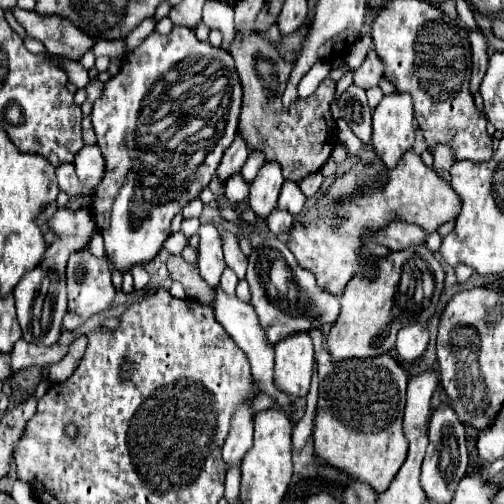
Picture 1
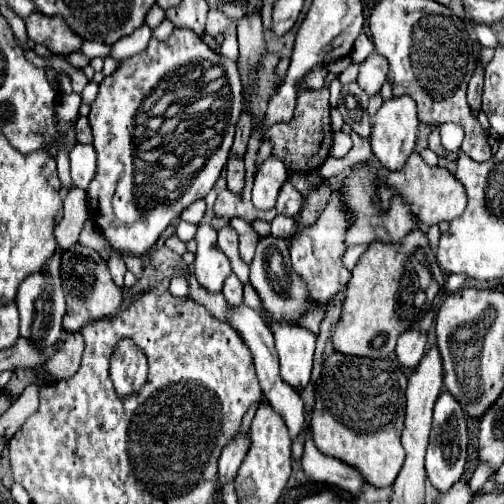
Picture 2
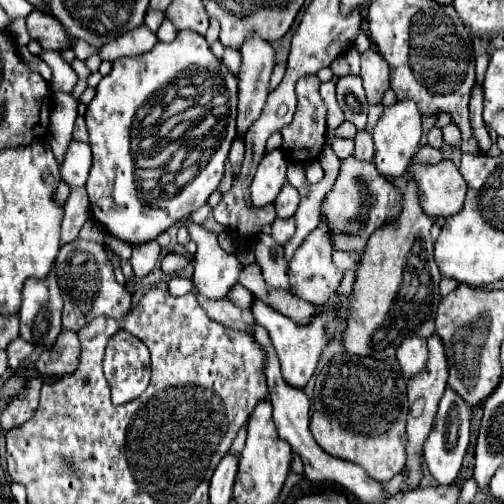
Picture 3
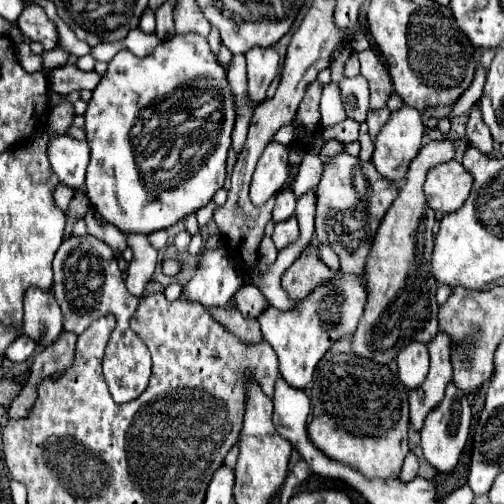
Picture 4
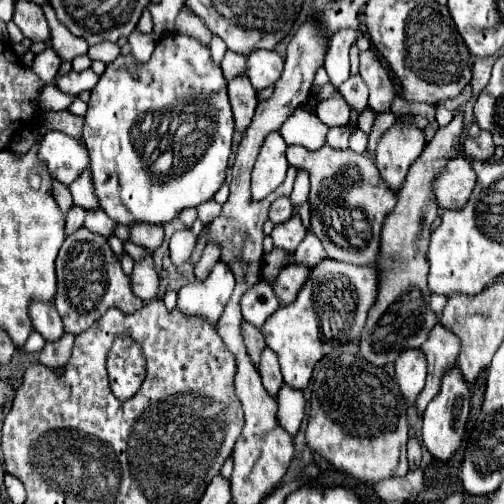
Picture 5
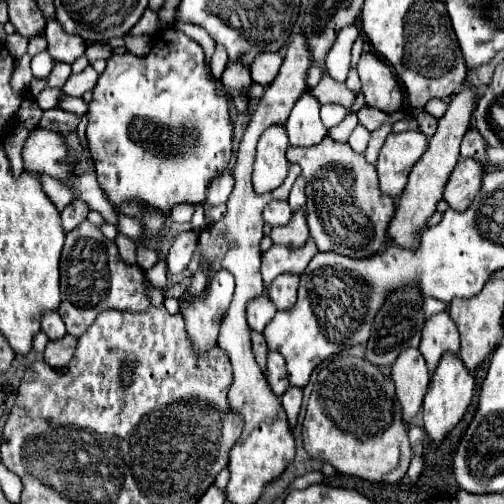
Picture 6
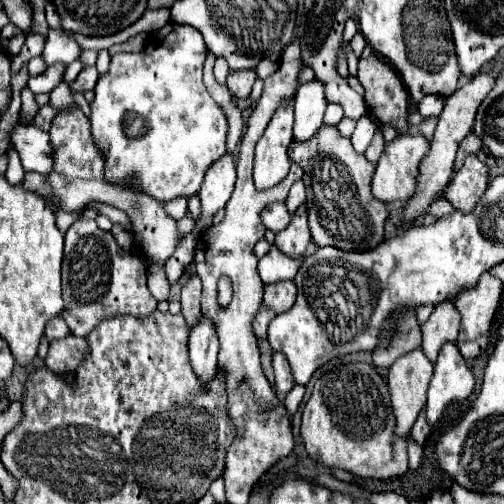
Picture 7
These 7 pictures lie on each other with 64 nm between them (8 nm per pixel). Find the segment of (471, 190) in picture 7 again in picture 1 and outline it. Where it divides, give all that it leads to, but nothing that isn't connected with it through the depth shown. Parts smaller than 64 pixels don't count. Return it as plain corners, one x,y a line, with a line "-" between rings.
408,150
402,158
400,164
396,164
396,168
384,166
382,160
374,160
374,162
356,162
348,172
344,172
342,176
338,176
330,188
326,188
324,196
314,202
308,212
294,224
294,228
290,230
288,236
288,248
292,250
292,254
296,256
296,260
314,272
318,284
328,290
330,294
342,294
348,280
352,276
356,276
356,272
360,272
362,264
372,260
372,256
362,256
360,250
364,248
364,232
378,232
382,228
386,228
392,220
400,218
404,222
412,222
422,226
426,232
434,232
438,230
440,224
444,224
446,220
454,218
460,212
460,198
458,194
452,190
452,186
448,182
444,182
432,168
428,168
418,154
414,154
412,150

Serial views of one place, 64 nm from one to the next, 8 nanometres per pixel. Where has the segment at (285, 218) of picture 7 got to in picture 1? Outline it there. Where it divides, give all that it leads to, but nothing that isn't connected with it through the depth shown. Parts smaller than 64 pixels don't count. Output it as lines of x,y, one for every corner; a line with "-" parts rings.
286,182
282,186
282,192
280,192
280,200
278,200
278,208
280,210
288,210
290,214
300,214
302,208
304,208
304,202
306,202
306,196
302,194
300,186
296,182

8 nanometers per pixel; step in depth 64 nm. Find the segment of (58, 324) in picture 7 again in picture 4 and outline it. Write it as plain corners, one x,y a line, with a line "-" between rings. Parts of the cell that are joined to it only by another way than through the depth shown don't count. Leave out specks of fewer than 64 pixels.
28,288
24,294
24,320
22,336
32,338
40,348
52,344
62,332
62,312
54,298
54,292
38,292

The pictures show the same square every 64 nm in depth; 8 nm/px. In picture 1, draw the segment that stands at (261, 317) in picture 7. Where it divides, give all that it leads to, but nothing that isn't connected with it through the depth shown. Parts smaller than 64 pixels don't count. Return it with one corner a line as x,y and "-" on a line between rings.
226,268
226,270
222,272
222,278
220,278
220,286
224,288
224,292
230,294
230,296
234,296
234,294
236,294
236,282
238,282
236,274
234,274
230,268

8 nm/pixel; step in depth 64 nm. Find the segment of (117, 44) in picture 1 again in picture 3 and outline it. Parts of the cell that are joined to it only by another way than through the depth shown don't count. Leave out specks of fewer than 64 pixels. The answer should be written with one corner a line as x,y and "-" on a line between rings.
72,38
72,42
74,42
72,50
76,52
76,58
78,58
78,60
86,60
86,58
90,58
92,54
96,54
96,52
98,52
98,48
90,46
88,42
82,42
82,40
76,40
76,38

